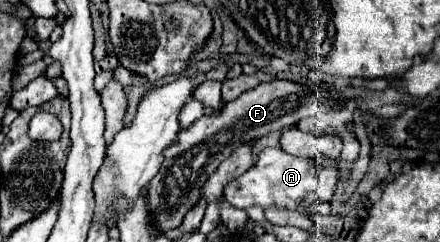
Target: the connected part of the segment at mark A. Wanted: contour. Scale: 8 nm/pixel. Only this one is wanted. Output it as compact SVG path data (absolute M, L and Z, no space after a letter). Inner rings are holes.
M266 147L258 153L256 165L233 179L224 189L224 199L236 209L248 209L252 205L262 207L264 211L270 207L284 211L298 211L306 217L312 217L312 207L318 201L330 201L338 183L340 169L336 167L336 159L306 159L294 157L280 147ZM324 165L324 167L320 167Z

